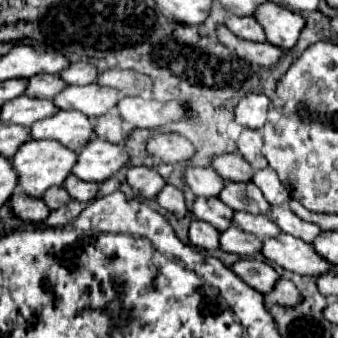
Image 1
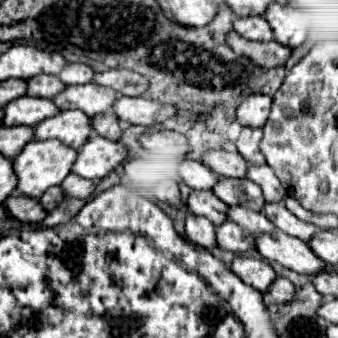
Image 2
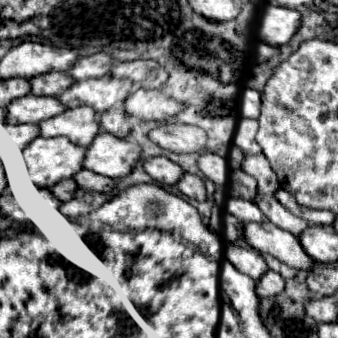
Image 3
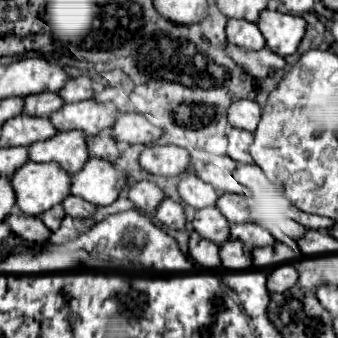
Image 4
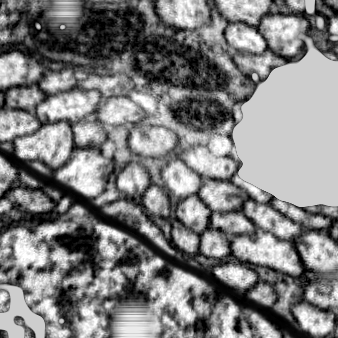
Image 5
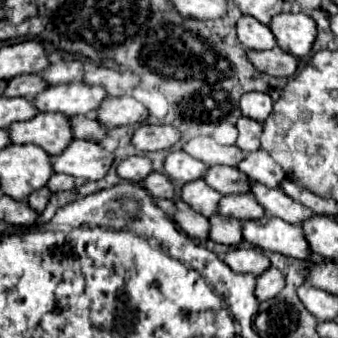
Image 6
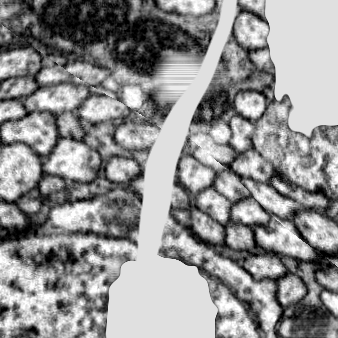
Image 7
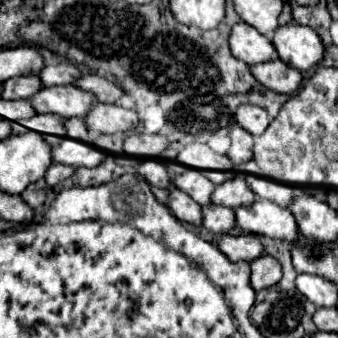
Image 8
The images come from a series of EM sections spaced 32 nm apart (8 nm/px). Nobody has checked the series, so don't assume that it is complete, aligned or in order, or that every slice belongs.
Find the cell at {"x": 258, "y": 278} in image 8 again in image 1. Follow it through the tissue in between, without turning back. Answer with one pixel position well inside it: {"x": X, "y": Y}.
{"x": 285, "y": 294}

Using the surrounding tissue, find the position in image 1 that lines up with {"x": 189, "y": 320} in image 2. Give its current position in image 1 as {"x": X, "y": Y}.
{"x": 185, "y": 313}

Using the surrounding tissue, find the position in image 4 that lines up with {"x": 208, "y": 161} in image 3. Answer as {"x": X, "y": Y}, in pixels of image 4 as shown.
{"x": 193, "y": 187}

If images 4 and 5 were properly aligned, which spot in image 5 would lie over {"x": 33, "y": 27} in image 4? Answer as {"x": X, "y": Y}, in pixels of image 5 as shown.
{"x": 11, "y": 20}

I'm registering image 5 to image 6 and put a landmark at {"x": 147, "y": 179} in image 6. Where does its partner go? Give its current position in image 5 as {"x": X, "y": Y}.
{"x": 143, "y": 192}

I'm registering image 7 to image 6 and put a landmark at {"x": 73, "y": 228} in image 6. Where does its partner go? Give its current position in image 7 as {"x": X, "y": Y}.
{"x": 70, "y": 233}

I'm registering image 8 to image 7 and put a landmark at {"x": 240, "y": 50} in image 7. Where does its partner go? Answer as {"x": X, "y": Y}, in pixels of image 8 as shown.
{"x": 238, "y": 61}

